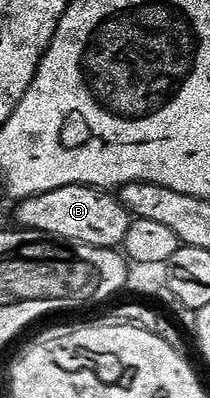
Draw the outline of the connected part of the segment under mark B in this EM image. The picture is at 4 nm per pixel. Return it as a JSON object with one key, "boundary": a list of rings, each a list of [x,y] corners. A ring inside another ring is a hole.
{"boundary":[[[94,186],[58,188],[54,192],[25,198],[17,206],[20,206],[16,210],[17,227],[107,250],[123,247],[134,220],[115,193]]]}

